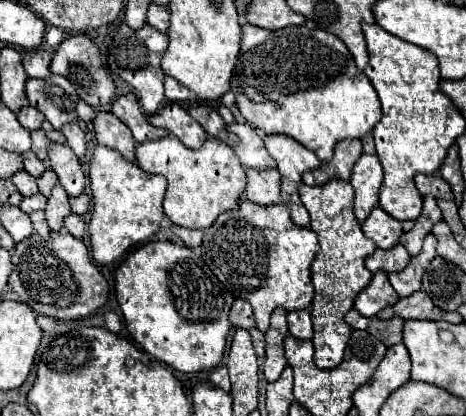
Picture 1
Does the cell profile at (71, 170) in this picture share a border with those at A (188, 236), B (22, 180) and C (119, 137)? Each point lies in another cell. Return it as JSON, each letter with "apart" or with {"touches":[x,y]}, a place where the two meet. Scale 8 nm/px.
{"A":"apart","B":"apart","C":"apart"}

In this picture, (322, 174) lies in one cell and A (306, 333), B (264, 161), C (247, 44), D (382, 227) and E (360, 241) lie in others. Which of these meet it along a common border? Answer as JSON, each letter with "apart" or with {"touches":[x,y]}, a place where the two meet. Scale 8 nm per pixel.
{"A":"apart","B":"apart","C":{"touches":[335,145]},"D":"apart","E":{"touches":[324,183]}}

